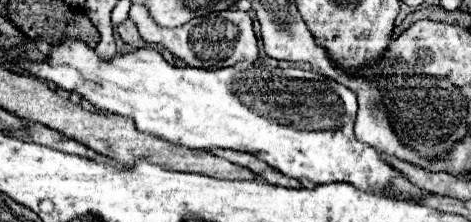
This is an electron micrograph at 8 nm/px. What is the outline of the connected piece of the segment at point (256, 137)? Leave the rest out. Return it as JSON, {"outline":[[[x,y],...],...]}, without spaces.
{"outline":[[[62,40],[58,46],[52,46],[46,62],[22,60],[20,66],[42,80],[52,80],[56,86],[80,94],[100,110],[108,110],[128,118],[132,116],[140,132],[158,136],[160,140],[166,140],[170,144],[178,144],[190,150],[230,148],[248,152],[290,178],[308,178],[314,184],[348,182],[370,194],[410,196],[410,202],[420,202],[420,198],[430,194],[428,190],[410,184],[410,180],[402,172],[384,162],[376,148],[356,140],[356,94],[320,72],[258,66],[250,62],[238,62],[230,68],[220,70],[198,70],[190,66],[178,68],[170,66],[162,58],[162,54],[152,48],[142,48],[102,62],[98,60],[96,52],[82,40]]]}

